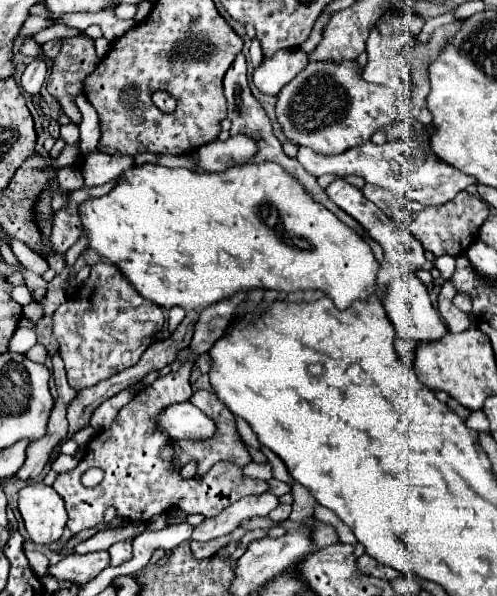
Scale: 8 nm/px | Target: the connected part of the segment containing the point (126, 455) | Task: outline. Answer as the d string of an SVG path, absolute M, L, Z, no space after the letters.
M186 361L176 373L158 377L152 385L144 387L138 397L134 397L126 407L120 409L118 415L124 417L118 417L118 421L110 425L110 429L98 433L98 437L104 437L104 441L122 441L122 449L120 443L116 443L114 449L104 451L104 479L98 487L82 485L84 471L92 467L88 459L82 459L72 471L60 473L56 477L52 487L66 501L66 527L72 533L98 525L110 505L118 507L118 515L130 521L148 521L152 515L166 513L170 507L180 507L184 513L214 517L222 513L222 509L232 505L232 501L238 501L246 495L262 495L264 491L268 491L266 481L246 479L242 475L242 469L228 461L216 463L204 481L182 481L178 473L170 473L170 439L166 437L166 433L156 429L154 413L158 413L158 409L164 409L164 405L168 403L182 403L190 399L190 371L192 361Z

